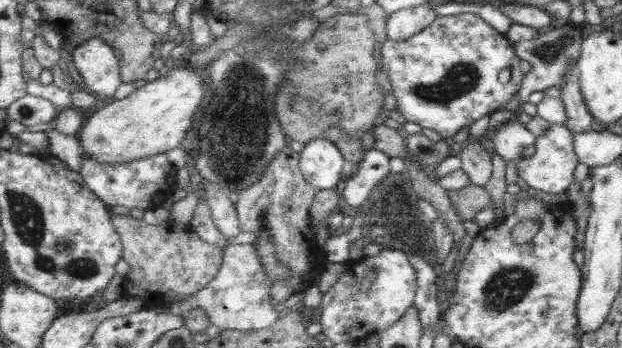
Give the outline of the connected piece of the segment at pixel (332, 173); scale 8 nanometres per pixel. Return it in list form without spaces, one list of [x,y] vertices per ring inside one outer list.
[[[315,139],[305,144],[301,151],[300,165],[303,175],[309,183],[312,183],[319,190],[334,189],[337,187],[337,183],[345,178],[341,175],[343,167],[345,167],[345,160],[346,157],[342,154],[339,146],[335,145],[335,142],[328,139]]]

